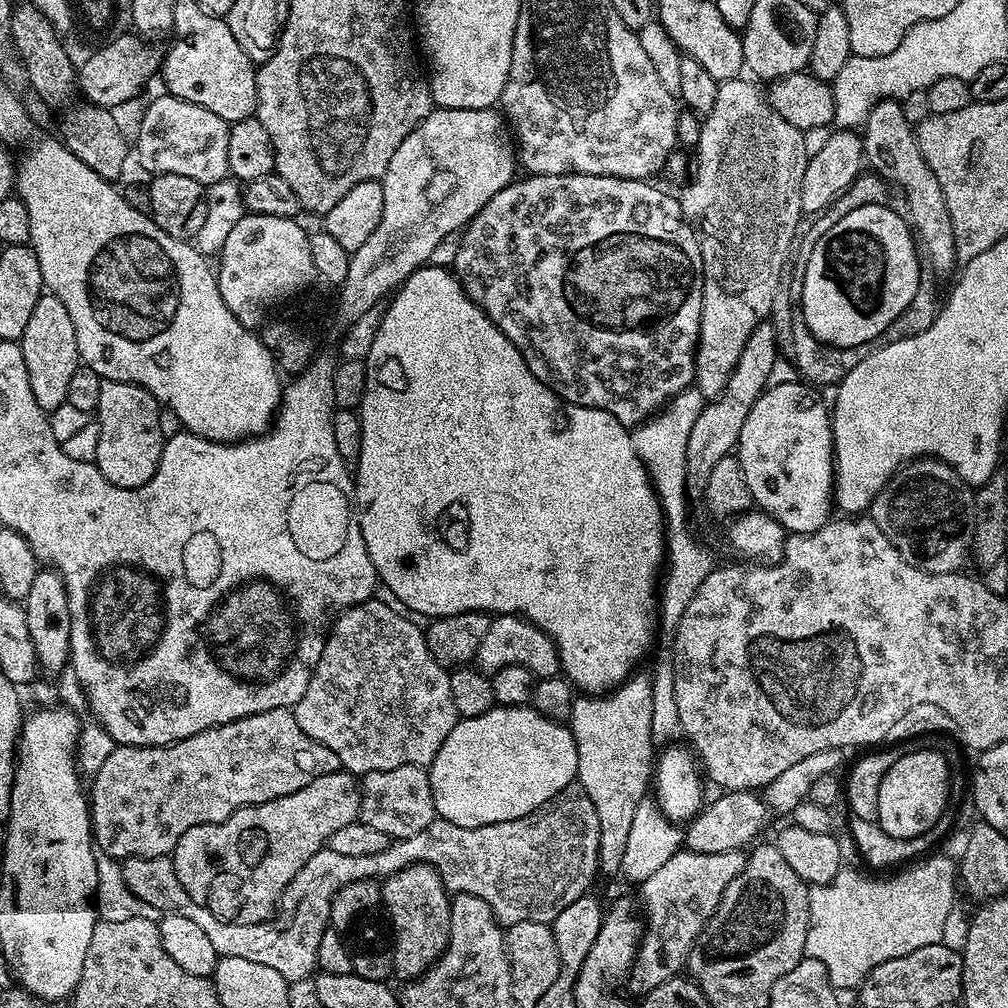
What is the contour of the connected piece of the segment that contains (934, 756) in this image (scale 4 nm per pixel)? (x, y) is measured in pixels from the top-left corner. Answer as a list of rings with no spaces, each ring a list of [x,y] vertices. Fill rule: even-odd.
[[[916,748],[913,752],[901,751],[894,766],[886,770],[882,786],[878,786],[876,820],[894,838],[912,840],[926,834],[939,822],[948,805],[949,766],[944,752],[932,748]]]

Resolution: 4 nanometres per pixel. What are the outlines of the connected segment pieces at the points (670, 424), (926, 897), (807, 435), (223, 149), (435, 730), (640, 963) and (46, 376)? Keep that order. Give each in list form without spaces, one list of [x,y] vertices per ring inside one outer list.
[[[681,392],[649,420],[631,429],[634,450],[648,470],[648,479],[656,489],[656,497],[660,500],[660,511],[664,513],[666,525],[666,575],[658,592],[658,635],[654,652],[656,658],[650,669],[653,699],[651,736],[653,743],[658,746],[673,741],[670,739],[681,733],[678,702],[675,701],[674,695],[674,634],[678,630],[678,622],[682,622],[682,613],[686,611],[686,606],[690,606],[694,594],[698,594],[698,586],[706,582],[714,567],[711,554],[700,545],[700,540],[692,529],[692,520],[688,517],[690,493],[686,462],[690,459],[688,447],[693,443],[690,430],[694,430],[694,418],[698,418],[701,407],[702,397],[699,392]]]
[[[929,855],[903,870],[881,875],[884,876],[881,880],[876,877],[879,875],[869,874],[867,871],[859,872],[856,868],[844,866],[828,884],[817,884],[809,891],[810,926],[806,934],[804,955],[807,959],[817,960],[822,962],[822,966],[826,966],[826,974],[833,988],[859,989],[870,970],[874,970],[874,966],[890,962],[890,958],[902,958],[910,954],[910,950],[938,944],[945,939],[944,927],[952,916],[956,888],[958,892],[958,868],[953,857],[951,860],[948,856],[934,855]]]
[[[804,382],[765,387],[746,414],[738,441],[742,474],[746,474],[753,505],[777,520],[788,534],[817,532],[823,524],[829,523],[834,512],[832,418],[829,405],[824,405],[823,398],[816,392],[819,391],[815,387]]]
[[[161,94],[148,104],[140,129],[134,136],[134,156],[152,176],[182,174],[202,185],[213,184],[229,175],[230,124],[206,106],[198,106],[177,96]]]
[[[375,598],[367,600],[365,604],[356,604],[353,608],[345,608],[339,616],[333,619],[328,630],[328,641],[324,643],[322,658],[318,658],[318,666],[314,666],[314,674],[310,678],[310,686],[306,686],[306,694],[294,705],[294,715],[298,726],[310,734],[322,746],[326,746],[334,754],[338,754],[341,769],[353,774],[363,774],[374,770],[394,770],[394,766],[418,766],[419,768],[431,765],[433,758],[438,754],[442,742],[446,742],[446,734],[454,730],[458,719],[454,710],[454,698],[450,698],[449,669],[442,667],[433,658],[424,637],[425,629],[414,622],[406,622],[402,614],[394,614],[390,606],[386,606]]]
[[[679,850],[639,885],[640,896],[644,899],[642,912],[646,917],[646,927],[640,938],[640,947],[636,949],[636,962],[630,969],[632,988],[637,994],[654,990],[662,986],[662,982],[681,975],[694,942],[716,912],[726,886],[730,886],[742,870],[745,859],[743,851],[698,854]]]
[[[45,294],[38,298],[38,306],[34,306],[30,313],[30,322],[18,343],[22,358],[26,358],[26,374],[30,374],[30,390],[34,390],[38,406],[42,406],[49,414],[55,413],[55,408],[63,409],[70,378],[74,375],[74,370],[81,367],[81,363],[74,321],[57,296]]]

